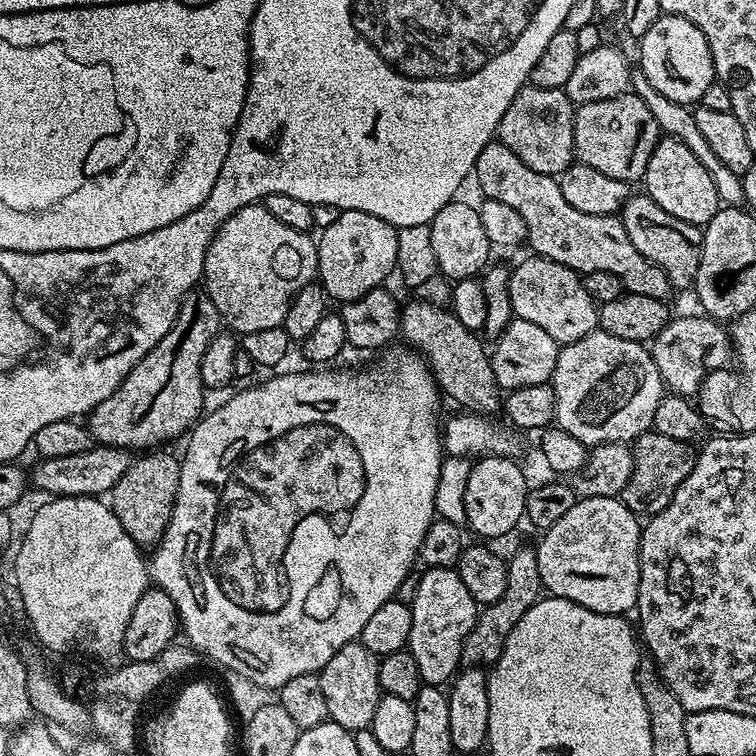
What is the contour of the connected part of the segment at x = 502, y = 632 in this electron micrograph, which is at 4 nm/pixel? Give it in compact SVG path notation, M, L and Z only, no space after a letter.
M535 547L520 548L506 560L508 569L506 570L506 590L502 593L502 598L493 604L485 604L479 609L474 626L464 643L464 649L460 655L461 661L468 666L491 666L502 654L506 646L506 638L510 638L510 630L518 626L522 614L530 610L537 600L542 596L542 585L538 574L538 558Z

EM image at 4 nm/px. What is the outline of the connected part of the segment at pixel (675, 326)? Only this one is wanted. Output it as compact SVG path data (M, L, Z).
M703 314L669 319L668 325L650 342L650 351L658 366L658 374L664 380L665 389L669 393L689 398L699 393L704 379L710 373L729 367L728 359L734 356L725 325Z

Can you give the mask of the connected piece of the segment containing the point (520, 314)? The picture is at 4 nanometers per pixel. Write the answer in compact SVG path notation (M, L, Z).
M532 254L529 257L529 260L524 260L520 265L515 265L512 268L512 277L508 289L510 290L513 317L517 320L534 322L534 326L546 330L546 334L550 334L550 338L554 338L556 343L561 346L597 331L598 305L596 301L590 298L590 294L586 294L581 273L575 272L573 268L562 266L553 260L547 260L544 256Z

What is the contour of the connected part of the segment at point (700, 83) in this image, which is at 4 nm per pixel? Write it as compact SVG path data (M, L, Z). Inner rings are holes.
M661 14L658 22L654 22L654 26L650 26L650 30L646 30L646 34L639 37L638 44L639 71L644 72L650 86L654 86L658 94L666 94L670 102L695 105L716 80L710 46L702 30L698 30L694 22L686 22L686 18Z

